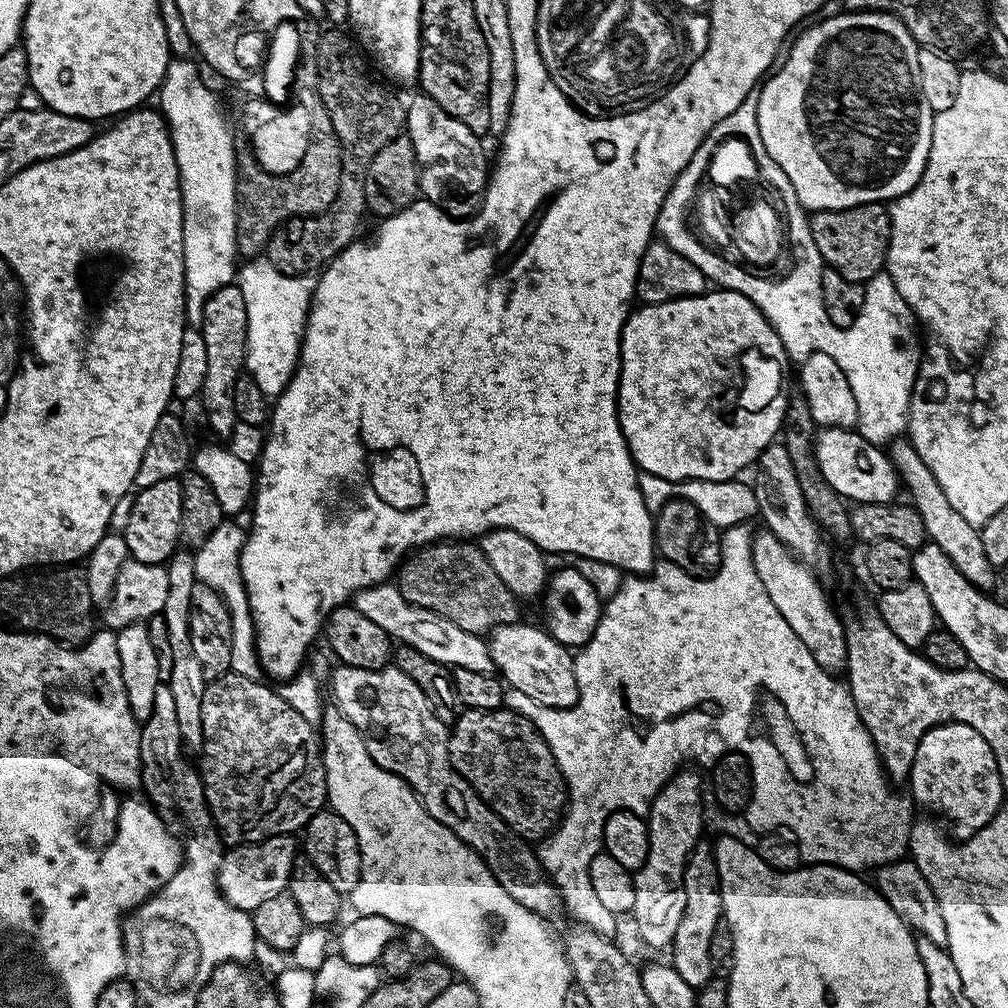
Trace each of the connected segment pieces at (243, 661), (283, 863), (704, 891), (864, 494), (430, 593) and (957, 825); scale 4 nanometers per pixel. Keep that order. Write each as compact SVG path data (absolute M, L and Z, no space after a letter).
M226 518L218 528L202 542L194 552L194 570L197 581L210 586L224 599L224 605L232 613L232 637L230 638L230 666L233 672L251 680L262 676L260 657L256 654L256 628L252 625L252 611L248 605L248 595L240 573L240 555L244 549L245 529L240 528L233 519Z
M295 835L271 836L257 844L238 844L229 847L216 872L216 886L238 910L251 914L262 902L285 891L292 868L298 859L298 840Z
M697 843L688 855L688 865L684 871L684 889L686 890L686 906L682 906L682 918L678 922L678 934L674 934L670 945L670 963L678 970L679 976L686 986L699 989L713 979L714 973L710 966L710 938L714 930L722 923L724 907L720 893L720 879L716 869L716 860L712 857L712 848Z
M820 428L816 433L816 457L826 482L845 501L856 504L891 504L897 499L898 477L883 447L870 443L851 428Z
M449 538L425 544L401 563L399 576L398 587L406 602L437 612L467 632L488 634L498 626L514 624L521 619L521 601L508 589L506 582L494 574L494 566L486 562L486 554L482 554L475 543Z
M939 724L926 733L922 742L918 742L907 783L912 784L911 799L919 807L921 804L924 808L941 812L947 831L960 842L981 832L1000 815L1000 809L1005 803L1006 781L1000 777L990 742L986 742L978 730L965 724Z

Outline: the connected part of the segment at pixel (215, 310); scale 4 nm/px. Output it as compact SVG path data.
M231 283L218 289L206 302L202 310L202 322L198 327L202 338L206 338L206 382L202 382L199 394L203 419L212 427L214 435L228 438L237 424L234 382L238 382L238 378L245 371L248 347L246 298L242 298L240 287Z

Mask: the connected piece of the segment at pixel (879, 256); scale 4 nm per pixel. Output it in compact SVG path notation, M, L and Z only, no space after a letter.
M883 203L814 212L811 213L808 225L814 238L814 246L818 246L821 261L827 267L838 270L842 278L850 278L850 282L865 285L885 267L892 217Z

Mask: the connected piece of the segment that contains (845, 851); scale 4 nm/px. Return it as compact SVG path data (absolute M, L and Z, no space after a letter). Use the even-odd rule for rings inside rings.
M744 524L734 525L732 528L723 529L720 536L720 569L714 575L707 578L687 576L678 566L667 562L653 567L647 574L628 574L620 581L620 589L612 597L606 600L600 613L600 621L594 630L594 634L584 643L574 656L574 674L578 678L578 702L572 708L551 708L550 706L538 706L534 698L526 698L522 690L508 688L504 693L503 707L509 704L520 704L524 708L524 717L530 721L544 736L545 742L550 746L554 758L560 767L560 773L564 775L566 785L566 811L558 827L551 834L544 837L538 848L540 864L548 873L556 889L560 892L563 907L568 908L570 915L576 919L577 925L585 928L593 928L601 934L612 934L616 928L617 913L606 910L598 894L594 894L594 886L590 886L590 862L596 856L601 855L604 846L604 823L612 812L632 810L644 814L648 811L648 805L662 790L667 780L676 775L683 760L697 760L700 764L715 765L716 761L728 752L741 752L747 758L752 768L752 800L748 804L749 813L756 812L759 808L768 808L769 825L779 826L787 830L796 845L800 848L800 858L805 865L832 864L835 868L844 868L847 872L863 873L863 868L875 869L882 864L890 864L893 860L905 859L909 851L908 837L912 835L914 817L911 799L896 796L888 789L889 777L880 765L880 755L876 752L874 742L866 730L866 726L860 720L856 709L856 703L849 692L847 683L838 681L814 662L814 654L802 646L802 638L790 630L786 618L778 614L774 602L770 602L770 594L762 586L762 578L758 578L758 570L754 570L752 561L752 537L751 531Z

